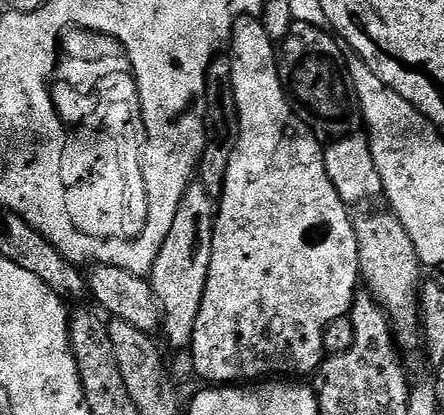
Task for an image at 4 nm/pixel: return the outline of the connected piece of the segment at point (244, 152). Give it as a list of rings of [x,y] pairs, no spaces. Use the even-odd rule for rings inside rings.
[[[246,17],[239,19],[237,24],[233,27],[233,33],[231,36],[231,48],[233,47],[233,99],[237,102],[237,112],[235,112],[235,118],[237,120],[237,130],[235,132],[235,138],[237,138],[237,148],[233,151],[233,156],[229,159],[229,169],[225,173],[225,189],[221,195],[219,193],[219,206],[217,208],[217,217],[213,220],[213,244],[211,245],[211,269],[209,270],[209,276],[207,277],[207,285],[205,286],[205,296],[203,297],[203,305],[199,309],[199,317],[197,318],[197,328],[193,334],[193,342],[191,344],[191,352],[193,351],[193,367],[198,371],[196,374],[200,376],[202,380],[206,379],[206,384],[209,385],[237,385],[242,381],[257,381],[262,377],[305,377],[301,375],[309,375],[320,368],[323,360],[326,358],[325,346],[323,345],[323,333],[327,329],[327,325],[331,321],[335,321],[339,317],[349,315],[353,310],[353,300],[357,298],[359,294],[359,280],[361,279],[361,258],[359,257],[359,241],[357,240],[357,229],[355,226],[354,216],[349,216],[349,211],[346,200],[343,198],[340,191],[333,184],[331,177],[327,171],[327,165],[325,164],[325,153],[323,150],[323,143],[320,143],[316,139],[314,128],[306,125],[301,118],[297,116],[296,110],[289,98],[285,93],[285,86],[281,83],[281,69],[279,66],[279,55],[275,50],[275,41],[267,33],[267,29],[261,23],[260,18]]]

